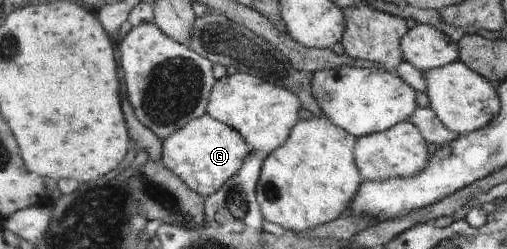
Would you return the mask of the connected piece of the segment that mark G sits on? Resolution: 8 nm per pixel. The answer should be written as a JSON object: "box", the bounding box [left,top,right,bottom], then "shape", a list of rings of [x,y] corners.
{"box":[160,112,251,199],"shape":[[[206,112],[164,139],[160,160],[172,174],[179,176],[180,180],[183,180],[190,190],[197,192],[205,199],[212,196],[234,174],[238,174],[238,170],[242,168],[242,164],[250,152],[251,149],[248,148],[248,144],[236,130],[227,124],[214,120]]]}

